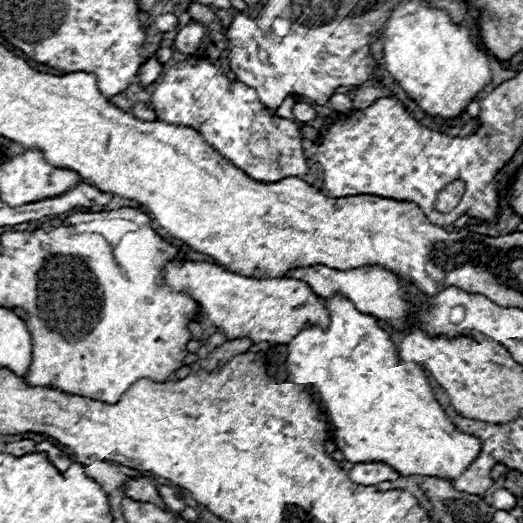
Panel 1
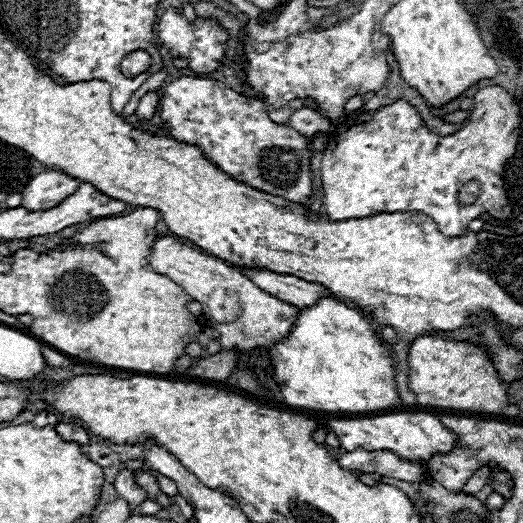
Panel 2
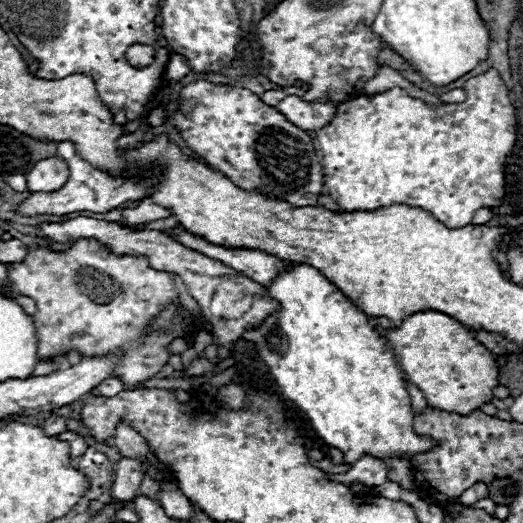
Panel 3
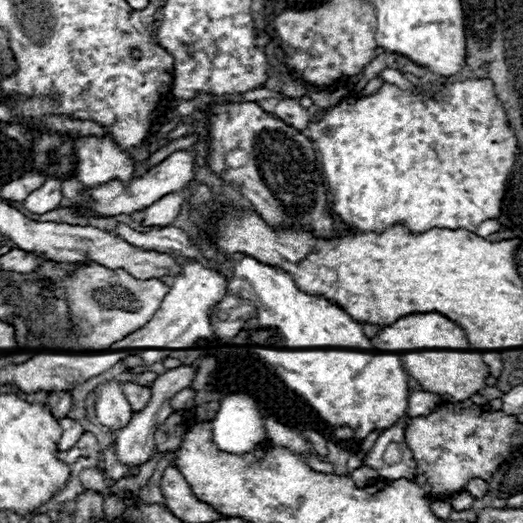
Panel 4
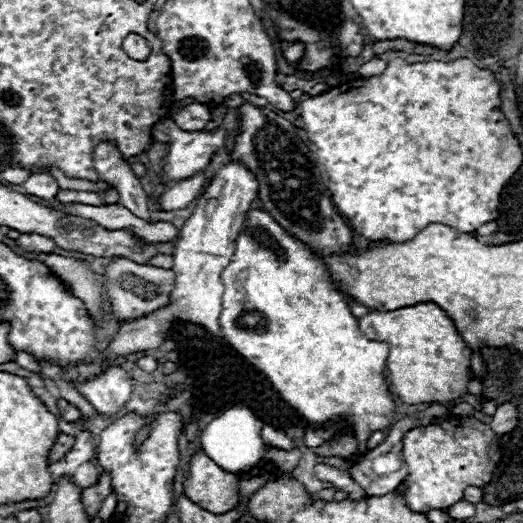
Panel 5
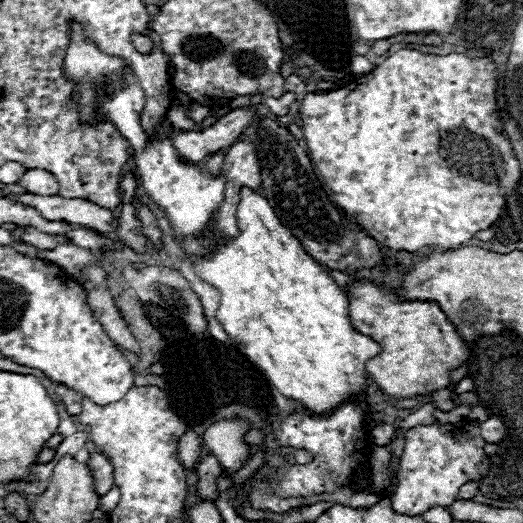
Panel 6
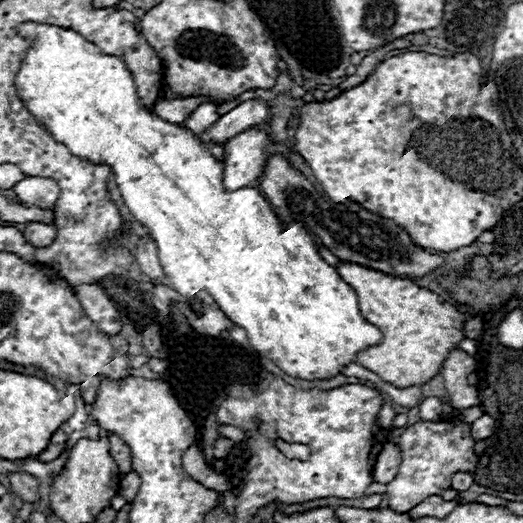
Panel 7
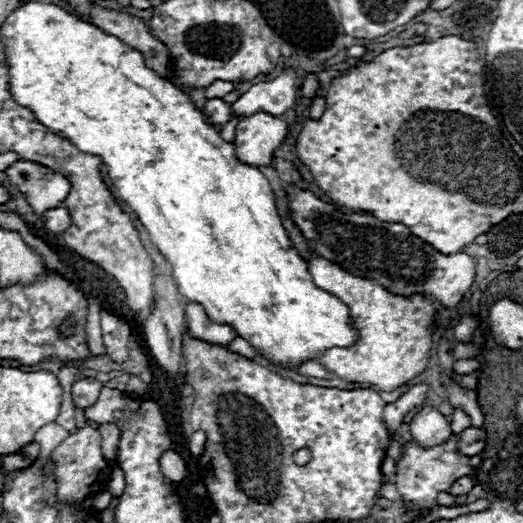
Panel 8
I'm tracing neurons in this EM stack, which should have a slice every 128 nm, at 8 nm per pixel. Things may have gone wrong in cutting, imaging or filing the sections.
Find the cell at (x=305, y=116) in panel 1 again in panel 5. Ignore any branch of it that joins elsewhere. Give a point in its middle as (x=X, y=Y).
(x=218, y=48)

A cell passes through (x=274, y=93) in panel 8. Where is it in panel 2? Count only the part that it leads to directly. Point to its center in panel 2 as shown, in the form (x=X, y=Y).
(x=87, y=203)

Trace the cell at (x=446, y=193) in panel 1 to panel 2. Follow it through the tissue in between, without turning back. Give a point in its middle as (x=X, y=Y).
(x=469, y=193)

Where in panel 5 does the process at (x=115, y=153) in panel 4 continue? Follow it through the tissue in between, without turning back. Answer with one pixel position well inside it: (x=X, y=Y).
(x=110, y=163)

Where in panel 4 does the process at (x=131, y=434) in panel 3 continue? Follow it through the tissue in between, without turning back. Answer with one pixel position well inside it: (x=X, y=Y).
(x=112, y=409)

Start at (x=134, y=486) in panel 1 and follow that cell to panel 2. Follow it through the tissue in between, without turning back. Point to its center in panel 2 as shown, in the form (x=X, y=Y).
(x=145, y=480)

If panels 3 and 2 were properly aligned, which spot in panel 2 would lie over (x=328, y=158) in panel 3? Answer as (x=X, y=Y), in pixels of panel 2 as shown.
(x=322, y=171)

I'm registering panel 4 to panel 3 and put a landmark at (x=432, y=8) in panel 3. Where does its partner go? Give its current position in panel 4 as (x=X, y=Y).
(x=428, y=15)

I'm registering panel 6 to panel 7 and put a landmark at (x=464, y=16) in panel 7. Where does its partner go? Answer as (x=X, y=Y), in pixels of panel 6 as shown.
(x=472, y=11)

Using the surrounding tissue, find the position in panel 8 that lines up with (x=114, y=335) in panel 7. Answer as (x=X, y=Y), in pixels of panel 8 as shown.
(x=120, y=336)

